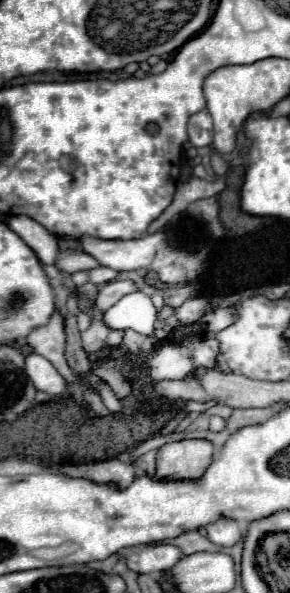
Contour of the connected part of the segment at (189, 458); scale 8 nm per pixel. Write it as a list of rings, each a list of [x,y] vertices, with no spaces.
[[[206,439],[172,441],[158,449],[156,477],[160,479],[200,479],[212,461],[214,445]]]

